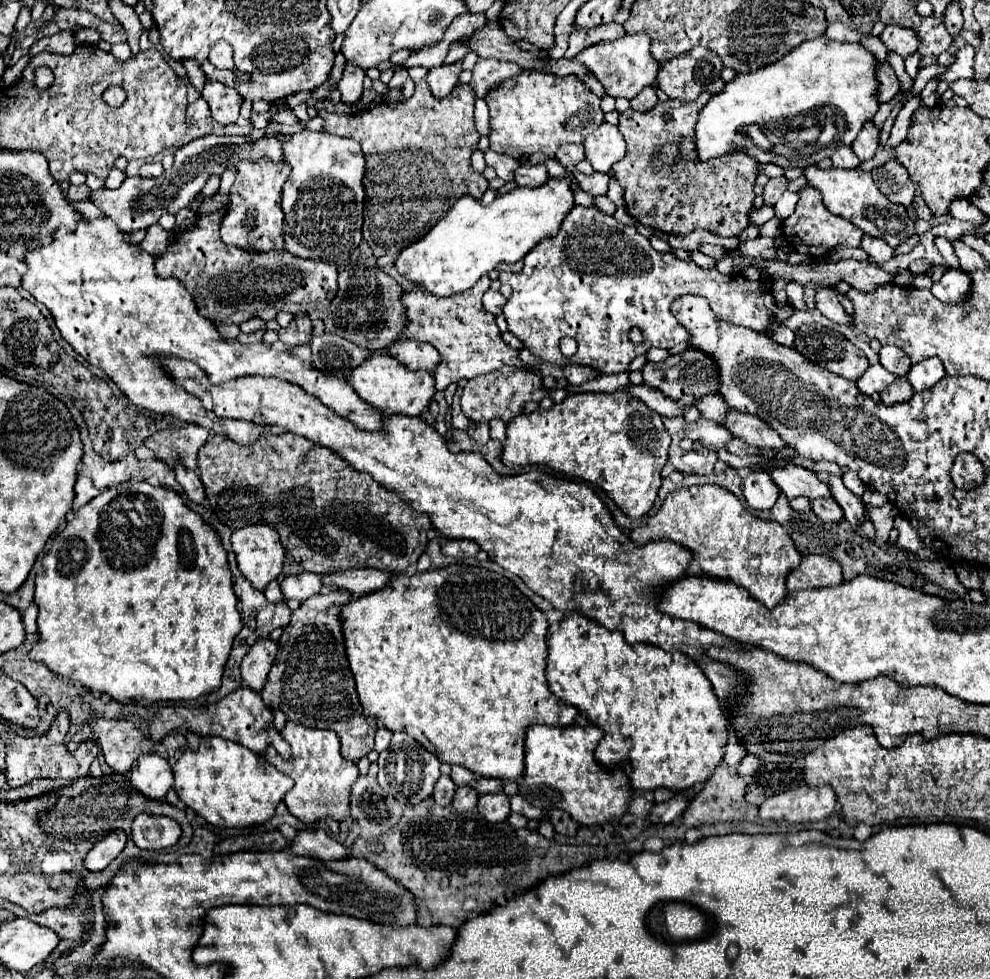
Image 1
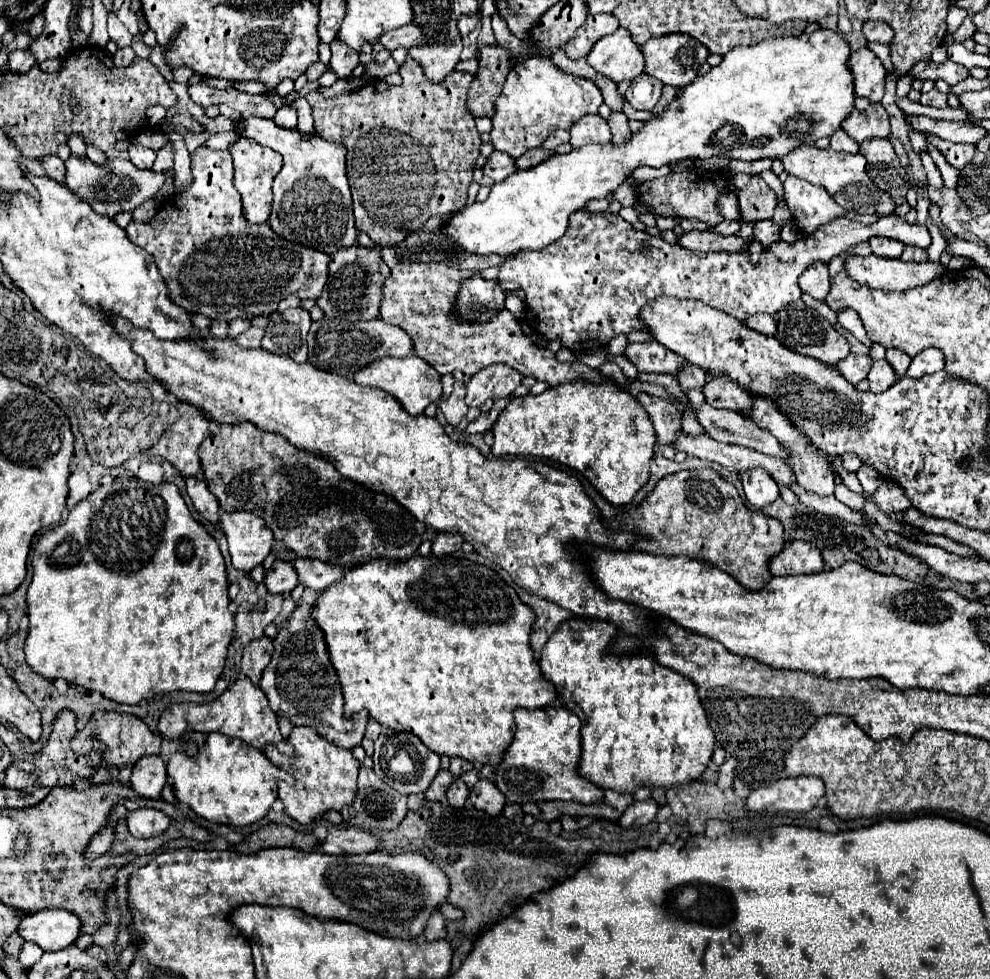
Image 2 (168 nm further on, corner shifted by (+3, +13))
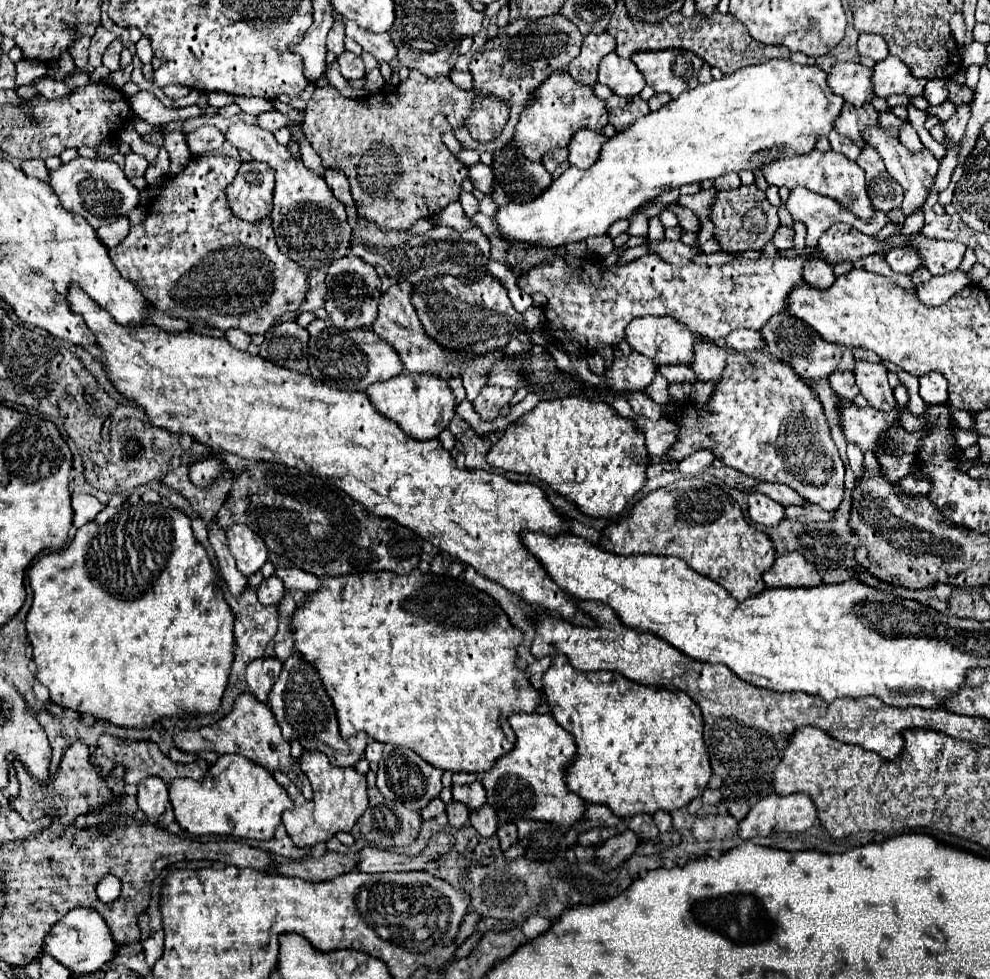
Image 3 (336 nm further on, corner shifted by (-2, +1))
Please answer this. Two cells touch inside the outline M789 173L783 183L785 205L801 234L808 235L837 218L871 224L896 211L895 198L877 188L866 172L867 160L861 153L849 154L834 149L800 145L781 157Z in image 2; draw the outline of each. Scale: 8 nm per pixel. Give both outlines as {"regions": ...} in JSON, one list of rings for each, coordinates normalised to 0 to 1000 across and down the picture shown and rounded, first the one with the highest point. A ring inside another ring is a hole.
{"regions":[[[[808,148],[789,160],[792,173],[797,179],[818,185],[820,189],[831,192],[844,205],[848,212],[870,220],[882,220],[886,223],[899,222],[905,216],[904,202],[886,192],[875,176],[876,163],[870,156],[858,157],[842,152],[827,152],[821,148]]],[[[797,179],[791,187],[793,209],[800,218],[800,227],[809,239],[816,240],[845,223],[858,223],[880,229],[886,221],[855,216],[844,208],[838,198],[818,185]]]]}

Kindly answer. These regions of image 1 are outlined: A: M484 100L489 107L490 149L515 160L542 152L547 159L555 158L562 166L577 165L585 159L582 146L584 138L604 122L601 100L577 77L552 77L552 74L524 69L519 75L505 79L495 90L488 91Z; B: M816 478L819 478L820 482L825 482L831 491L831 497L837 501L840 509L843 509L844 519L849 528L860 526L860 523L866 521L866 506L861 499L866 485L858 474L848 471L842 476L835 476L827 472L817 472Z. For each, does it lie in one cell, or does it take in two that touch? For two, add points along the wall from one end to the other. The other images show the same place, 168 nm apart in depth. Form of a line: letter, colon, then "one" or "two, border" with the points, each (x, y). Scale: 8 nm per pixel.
A: two, border (581, 143), (563, 143), (555, 151), (554, 157)
B: two, border (842, 476), (843, 484), (860, 497)

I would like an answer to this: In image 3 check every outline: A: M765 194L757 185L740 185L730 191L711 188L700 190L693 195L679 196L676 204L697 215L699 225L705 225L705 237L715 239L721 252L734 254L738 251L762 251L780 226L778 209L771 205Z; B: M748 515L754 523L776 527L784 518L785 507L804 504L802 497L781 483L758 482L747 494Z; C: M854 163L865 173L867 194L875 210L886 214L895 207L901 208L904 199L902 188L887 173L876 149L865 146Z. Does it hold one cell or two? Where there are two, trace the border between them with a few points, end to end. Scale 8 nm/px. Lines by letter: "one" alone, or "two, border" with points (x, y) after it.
A: two, border (717, 191), (708, 214), (713, 226), (712, 237)
B: two, border (751, 491), (760, 492), (784, 507)
C: one

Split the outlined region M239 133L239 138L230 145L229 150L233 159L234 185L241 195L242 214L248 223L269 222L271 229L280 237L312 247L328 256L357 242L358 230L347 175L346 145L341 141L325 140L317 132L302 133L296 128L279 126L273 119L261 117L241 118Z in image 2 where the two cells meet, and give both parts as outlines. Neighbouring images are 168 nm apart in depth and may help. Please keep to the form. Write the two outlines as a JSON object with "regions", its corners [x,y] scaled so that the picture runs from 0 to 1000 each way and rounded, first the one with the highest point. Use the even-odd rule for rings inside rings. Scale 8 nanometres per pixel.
{"regions":[[[[264,120],[243,121],[241,136],[278,152],[286,160],[284,174],[276,185],[275,217],[272,219],[272,230],[280,240],[331,261],[361,247],[349,148],[344,144],[328,143],[320,135],[305,136],[299,131],[282,129],[276,122]]],[[[243,138],[232,148],[231,153],[235,162],[236,189],[243,199],[246,224],[255,229],[272,227],[276,206],[276,185],[284,174],[286,160],[278,152],[263,148],[257,143],[252,143],[252,140]]]]}

